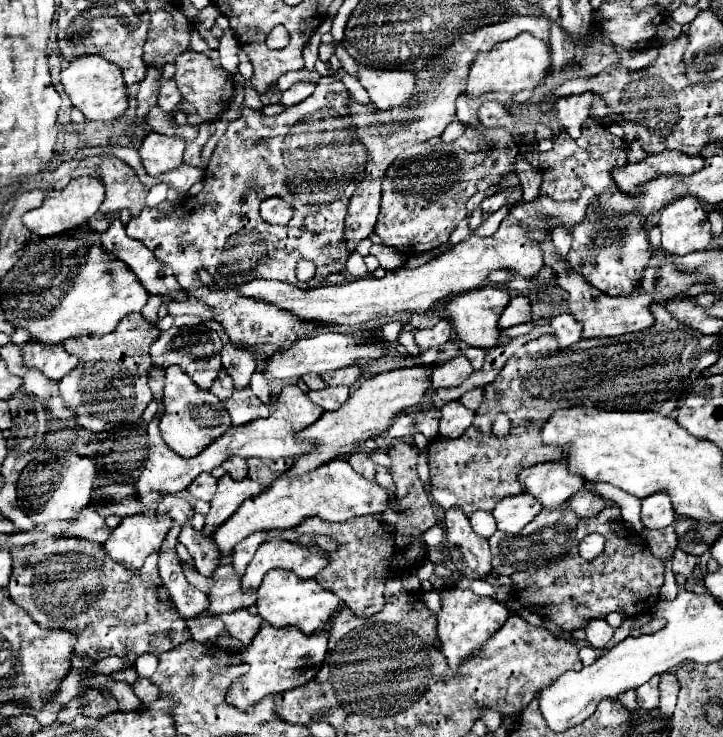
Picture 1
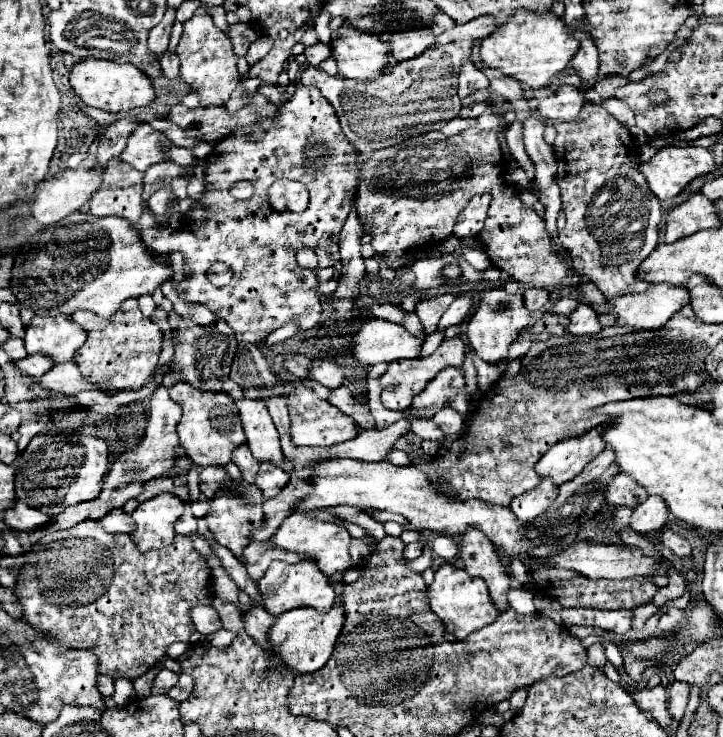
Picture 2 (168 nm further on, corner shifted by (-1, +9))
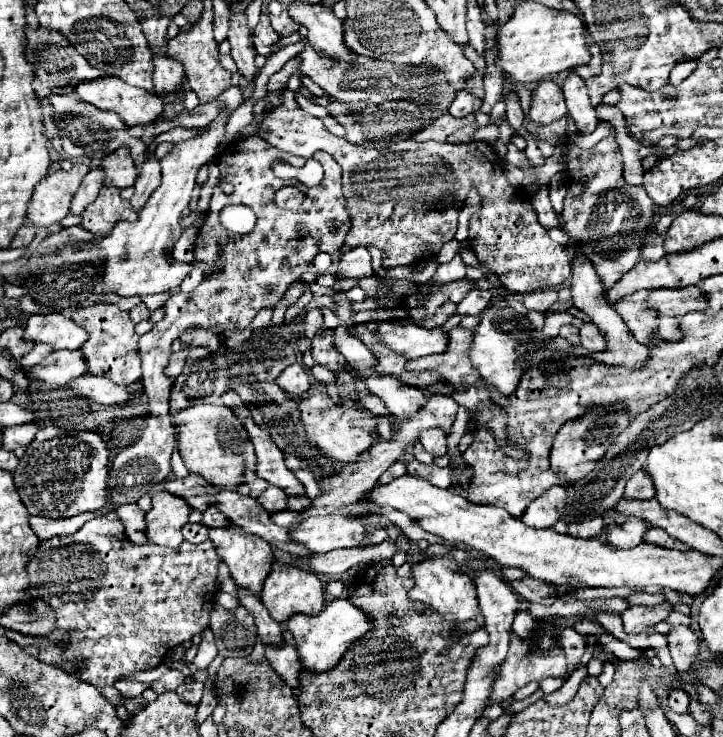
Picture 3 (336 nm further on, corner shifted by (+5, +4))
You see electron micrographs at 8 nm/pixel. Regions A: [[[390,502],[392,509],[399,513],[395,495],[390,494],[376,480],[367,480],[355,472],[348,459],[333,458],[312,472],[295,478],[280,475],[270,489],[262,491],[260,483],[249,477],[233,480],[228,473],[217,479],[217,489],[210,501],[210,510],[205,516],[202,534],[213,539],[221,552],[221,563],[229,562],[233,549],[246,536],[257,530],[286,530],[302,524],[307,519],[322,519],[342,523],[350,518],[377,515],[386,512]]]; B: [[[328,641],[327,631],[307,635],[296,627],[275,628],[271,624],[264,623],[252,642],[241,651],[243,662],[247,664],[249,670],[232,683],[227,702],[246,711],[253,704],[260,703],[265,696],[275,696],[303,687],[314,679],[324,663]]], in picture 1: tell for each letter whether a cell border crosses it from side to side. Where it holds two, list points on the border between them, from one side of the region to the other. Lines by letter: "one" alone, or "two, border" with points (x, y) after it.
A: two, border (262, 491), (254, 497), (246, 499), (213, 532), (213, 538)
B: one

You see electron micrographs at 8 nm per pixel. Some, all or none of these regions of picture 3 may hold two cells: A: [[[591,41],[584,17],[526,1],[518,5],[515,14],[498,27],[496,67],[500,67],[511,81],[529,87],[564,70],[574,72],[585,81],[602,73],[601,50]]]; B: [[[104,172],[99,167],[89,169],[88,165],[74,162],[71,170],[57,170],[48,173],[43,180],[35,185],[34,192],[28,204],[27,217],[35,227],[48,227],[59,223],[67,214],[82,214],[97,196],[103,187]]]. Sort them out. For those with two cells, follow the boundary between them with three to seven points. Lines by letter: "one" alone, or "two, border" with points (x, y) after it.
A: two, border (588, 35), (586, 38), (591, 54), (590, 60), (588, 63), (576, 66), (573, 71)
B: two, border (90, 169), (72, 195), (69, 205), (70, 212)

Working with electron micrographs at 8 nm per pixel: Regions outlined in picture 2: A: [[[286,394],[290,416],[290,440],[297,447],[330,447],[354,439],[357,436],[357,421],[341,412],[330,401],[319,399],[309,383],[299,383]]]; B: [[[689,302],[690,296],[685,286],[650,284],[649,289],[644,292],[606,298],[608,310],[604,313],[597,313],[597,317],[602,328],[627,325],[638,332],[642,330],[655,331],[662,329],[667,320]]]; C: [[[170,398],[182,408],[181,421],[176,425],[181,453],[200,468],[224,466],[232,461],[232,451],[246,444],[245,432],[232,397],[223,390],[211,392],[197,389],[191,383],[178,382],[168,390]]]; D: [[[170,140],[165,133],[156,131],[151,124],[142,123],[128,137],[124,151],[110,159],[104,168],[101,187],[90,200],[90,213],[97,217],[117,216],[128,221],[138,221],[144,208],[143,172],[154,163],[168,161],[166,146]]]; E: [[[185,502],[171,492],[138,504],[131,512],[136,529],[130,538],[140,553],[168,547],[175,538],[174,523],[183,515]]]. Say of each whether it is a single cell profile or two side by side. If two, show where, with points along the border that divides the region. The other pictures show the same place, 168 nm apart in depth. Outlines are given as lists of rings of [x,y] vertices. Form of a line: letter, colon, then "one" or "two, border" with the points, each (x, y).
A: one
B: one
C: one
D: two, border (118, 158), (130, 165), (142, 172)
E: one

